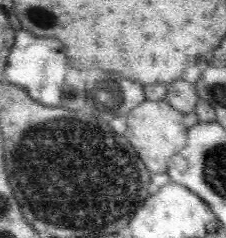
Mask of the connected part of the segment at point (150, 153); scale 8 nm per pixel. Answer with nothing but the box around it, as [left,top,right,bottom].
[126,99,188,172]

